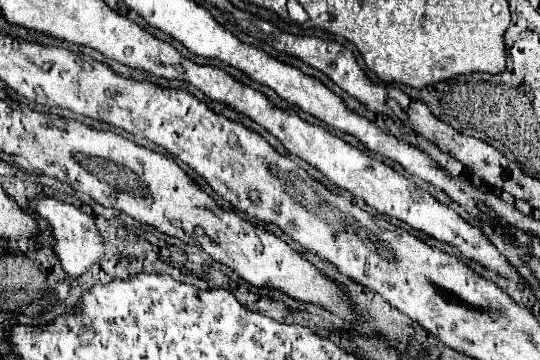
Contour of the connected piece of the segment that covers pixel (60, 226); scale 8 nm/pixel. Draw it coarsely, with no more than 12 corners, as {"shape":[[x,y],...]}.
{"shape":[[37,196],[29,210],[53,230],[51,248],[65,274],[79,278],[103,256],[83,210]]}

